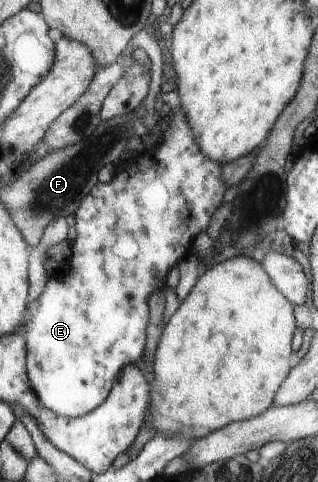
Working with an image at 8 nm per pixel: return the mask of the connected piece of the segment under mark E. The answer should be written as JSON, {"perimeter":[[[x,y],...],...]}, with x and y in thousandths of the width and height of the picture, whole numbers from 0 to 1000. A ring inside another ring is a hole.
{"perimeter":[[[553,224],[531,232],[522,245],[528,268],[513,276],[513,288],[494,297],[491,311],[497,328],[487,320],[465,311],[431,317],[415,328],[381,328],[362,342],[358,359],[343,376],[327,380],[302,380],[267,405],[252,429],[233,442],[233,475],[239,479],[236,498],[226,500],[226,531],[217,548],[195,556],[195,564],[179,575],[148,575],[138,598],[104,624],[91,627],[88,637],[75,645],[79,707],[82,707],[82,761],[91,795],[101,809],[113,813],[116,828],[126,830],[135,844],[154,853],[176,855],[179,861],[211,863],[220,867],[255,865],[292,853],[299,844],[330,832],[340,824],[343,809],[352,807],[355,793],[374,784],[377,770],[406,753],[440,749],[450,739],[450,716],[456,716],[456,678],[462,678],[462,662],[469,662],[469,641],[462,641],[462,616],[506,598],[506,587],[525,571],[538,546],[557,541],[557,533],[569,533],[582,525],[582,504],[575,500],[601,500],[626,488],[632,479],[651,473],[664,446],[689,425],[698,423],[701,400],[708,400],[708,380],[695,371],[695,338],[657,334],[619,305],[607,280],[594,274],[591,257],[572,239],[572,232]]]}

